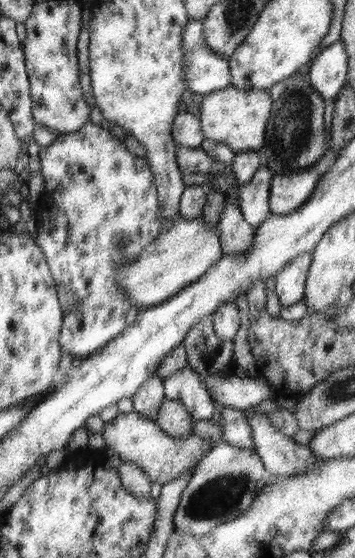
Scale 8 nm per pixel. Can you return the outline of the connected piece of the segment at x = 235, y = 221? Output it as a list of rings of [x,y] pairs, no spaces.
[[[225,195],[223,213],[219,220],[219,233],[221,234],[221,246],[227,255],[241,257],[249,251],[249,247],[255,241],[257,228],[245,220],[245,214],[239,203],[230,195]]]

